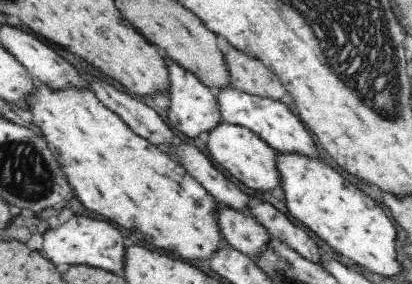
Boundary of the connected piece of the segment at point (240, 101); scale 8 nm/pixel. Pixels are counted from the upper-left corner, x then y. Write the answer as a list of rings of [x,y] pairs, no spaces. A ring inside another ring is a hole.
[[[226,86],[215,92],[222,121],[252,130],[276,152],[296,152],[310,158],[320,158],[314,139],[300,122],[300,116],[280,100],[274,100],[270,96],[250,95],[234,86]]]

